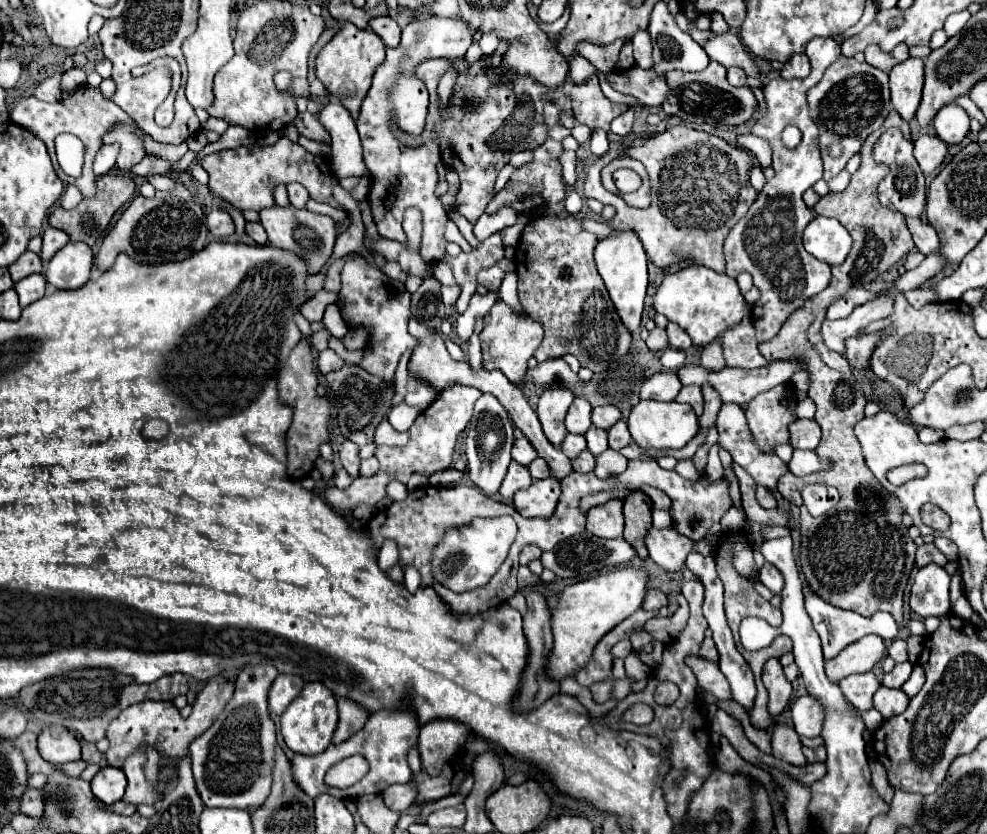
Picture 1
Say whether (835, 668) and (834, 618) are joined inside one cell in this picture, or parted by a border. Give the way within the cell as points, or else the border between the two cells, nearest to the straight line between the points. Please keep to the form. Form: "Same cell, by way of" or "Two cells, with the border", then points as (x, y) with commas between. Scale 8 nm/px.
Two cells, with the border (825, 660), (835, 659), (840, 654), (840, 651), (843, 651), (848, 645), (855, 643), (866, 635), (879, 635), (884, 641)

